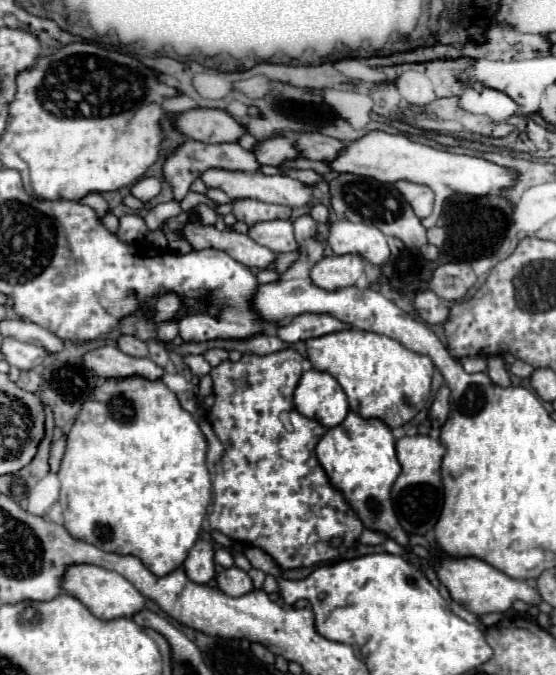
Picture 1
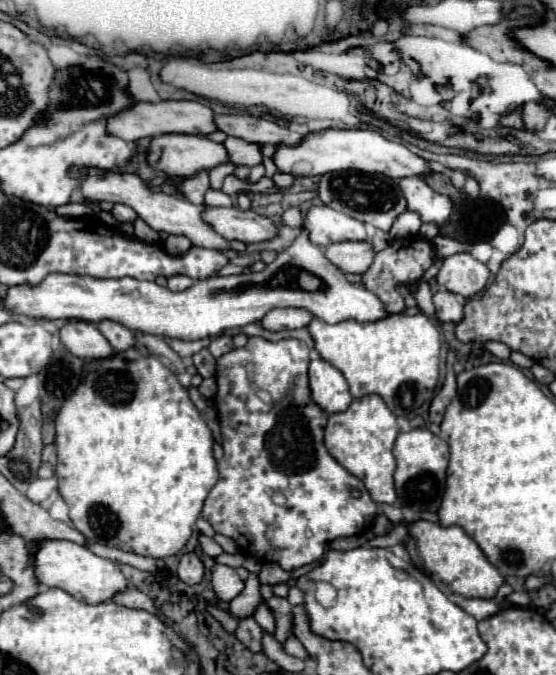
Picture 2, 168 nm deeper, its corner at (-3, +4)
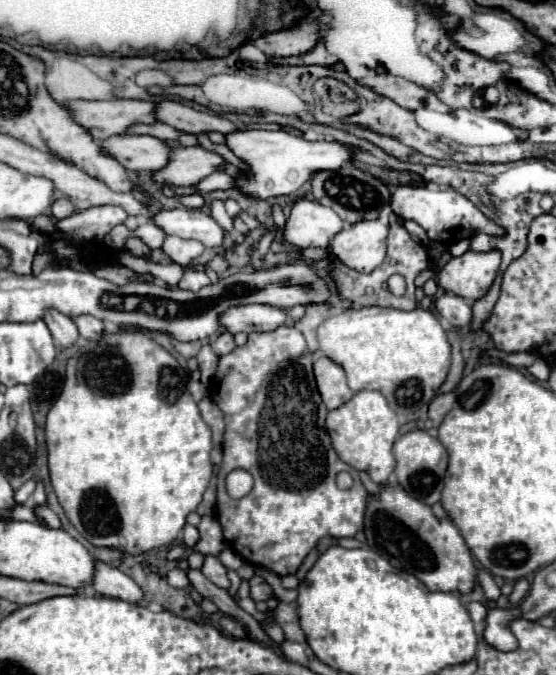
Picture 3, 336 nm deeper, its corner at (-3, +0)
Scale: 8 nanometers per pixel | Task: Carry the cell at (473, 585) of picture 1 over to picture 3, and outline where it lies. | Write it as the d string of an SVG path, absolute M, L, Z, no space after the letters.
M401 486L381 488L379 498L369 496L365 512L365 536L371 550L377 550L395 568L419 578L429 590L441 592L473 592L477 584L477 568L457 526L443 518L435 518L431 508L415 498L409 498Z

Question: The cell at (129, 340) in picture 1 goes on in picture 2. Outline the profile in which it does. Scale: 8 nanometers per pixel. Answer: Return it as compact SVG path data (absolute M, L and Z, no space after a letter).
M101 320L101 322L97 322L97 330L105 336L105 340L111 344L111 348L115 352L123 352L123 350L127 350L127 348L133 346L131 330L125 328L123 324L119 324L119 322Z

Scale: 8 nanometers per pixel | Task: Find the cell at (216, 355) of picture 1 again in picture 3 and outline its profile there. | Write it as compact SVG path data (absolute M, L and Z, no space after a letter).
M221 332L219 338L215 342L211 342L211 348L217 356L223 356L223 354L229 354L233 348L235 348L235 342L233 342L233 334L229 332Z

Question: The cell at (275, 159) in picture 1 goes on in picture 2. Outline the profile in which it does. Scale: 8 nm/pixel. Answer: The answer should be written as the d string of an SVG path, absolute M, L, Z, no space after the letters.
M227 138L223 142L225 150L229 150L229 162L235 166L255 166L261 164L261 152L257 144L249 144L239 138Z

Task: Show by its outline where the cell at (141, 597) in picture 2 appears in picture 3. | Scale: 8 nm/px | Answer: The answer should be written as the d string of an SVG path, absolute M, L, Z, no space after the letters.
M97 562L97 578L93 582L93 588L107 598L123 600L129 604L139 604L143 600L141 588L127 574L105 562Z

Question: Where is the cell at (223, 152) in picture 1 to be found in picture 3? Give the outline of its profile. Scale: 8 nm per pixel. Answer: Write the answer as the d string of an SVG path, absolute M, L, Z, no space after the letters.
M137 134L107 138L105 142L101 142L101 148L107 154L113 154L129 172L159 172L169 164L175 150L165 140Z

